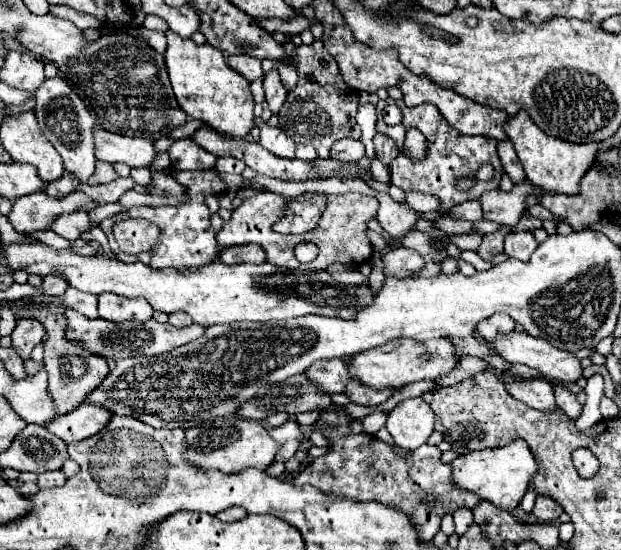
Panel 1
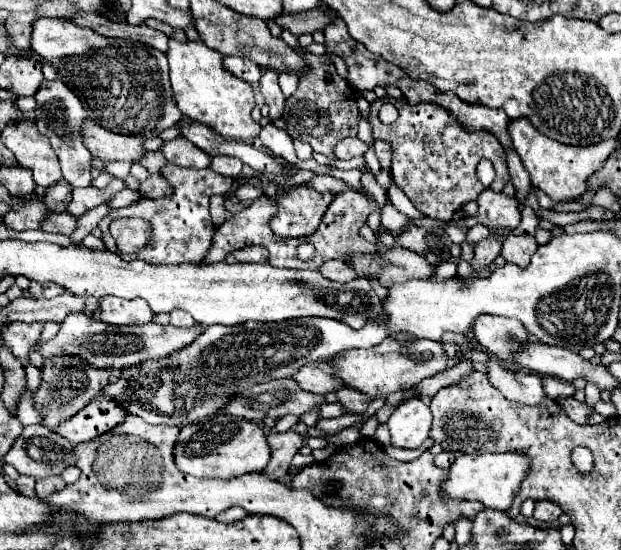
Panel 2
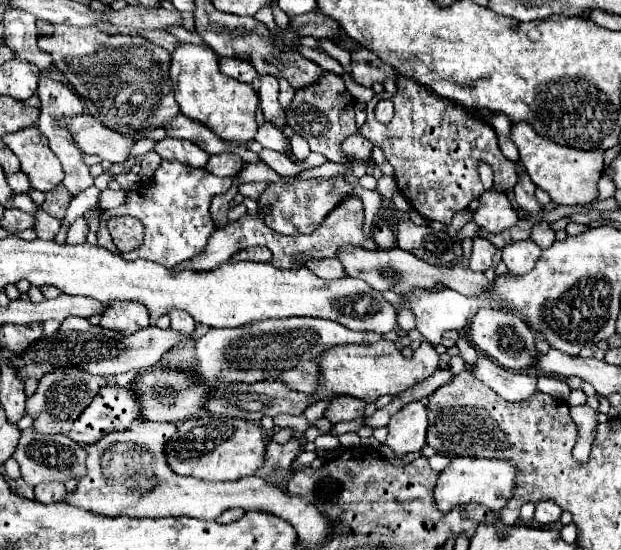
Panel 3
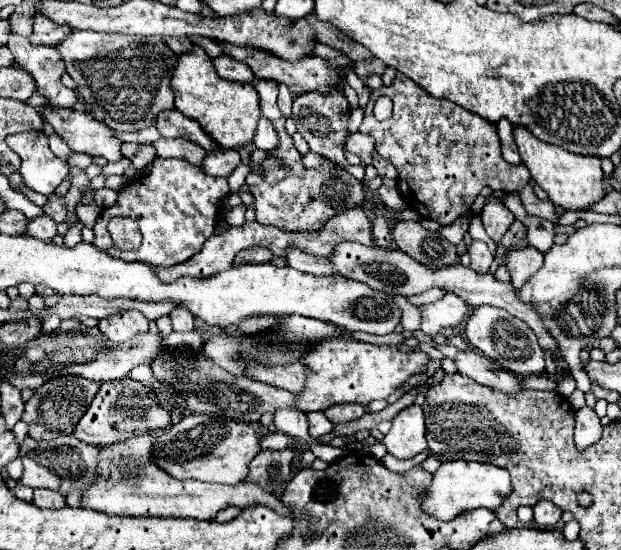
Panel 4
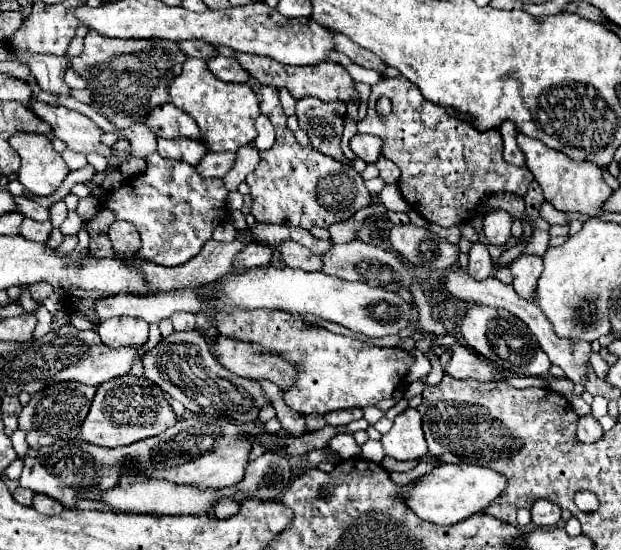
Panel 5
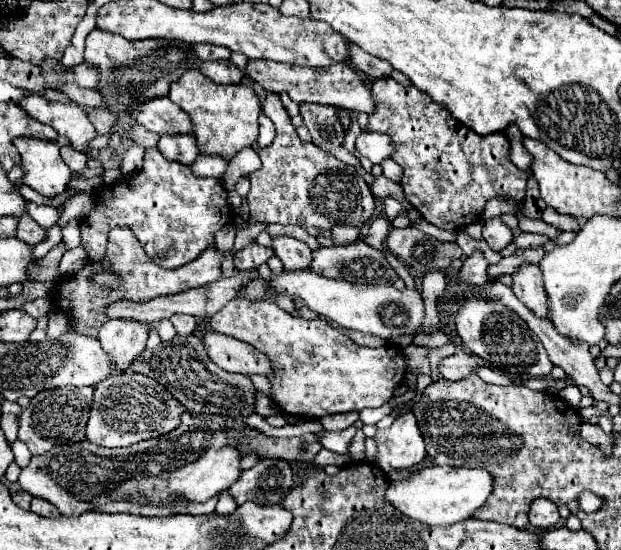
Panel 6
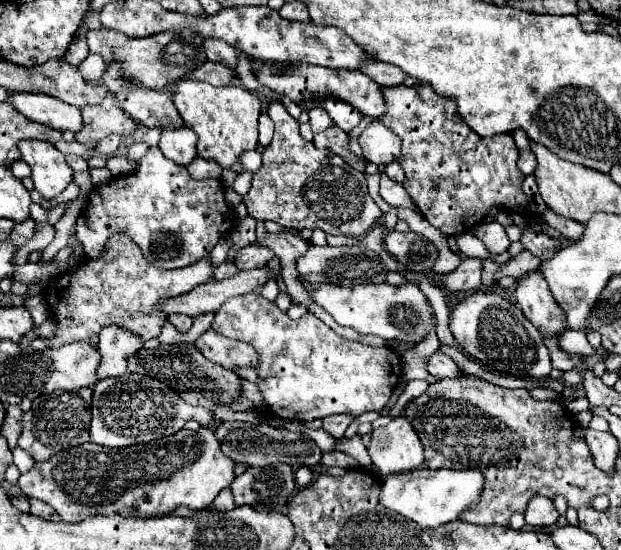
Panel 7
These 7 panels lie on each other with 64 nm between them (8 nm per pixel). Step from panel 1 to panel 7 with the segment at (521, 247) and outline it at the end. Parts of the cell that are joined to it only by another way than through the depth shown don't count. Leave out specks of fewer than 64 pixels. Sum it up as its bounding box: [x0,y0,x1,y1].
[514,270,564,334]

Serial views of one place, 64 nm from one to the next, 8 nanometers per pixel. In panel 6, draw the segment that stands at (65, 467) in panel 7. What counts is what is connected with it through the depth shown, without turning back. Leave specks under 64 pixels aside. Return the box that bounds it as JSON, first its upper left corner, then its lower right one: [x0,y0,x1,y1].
[18,416,242,516]

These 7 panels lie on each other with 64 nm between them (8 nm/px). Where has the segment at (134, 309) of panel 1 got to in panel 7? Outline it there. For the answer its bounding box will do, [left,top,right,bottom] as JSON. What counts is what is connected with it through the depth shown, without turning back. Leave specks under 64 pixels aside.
[98,326,144,378]

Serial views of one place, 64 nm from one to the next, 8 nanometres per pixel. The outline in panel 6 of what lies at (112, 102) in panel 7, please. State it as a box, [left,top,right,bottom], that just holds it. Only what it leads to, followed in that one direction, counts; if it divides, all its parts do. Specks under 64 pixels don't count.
[88,108,116,134]

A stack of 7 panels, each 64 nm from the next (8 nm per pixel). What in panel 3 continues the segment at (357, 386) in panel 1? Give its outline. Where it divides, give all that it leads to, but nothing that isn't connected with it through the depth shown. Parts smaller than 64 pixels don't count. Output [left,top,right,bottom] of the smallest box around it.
[326,396,366,424]

